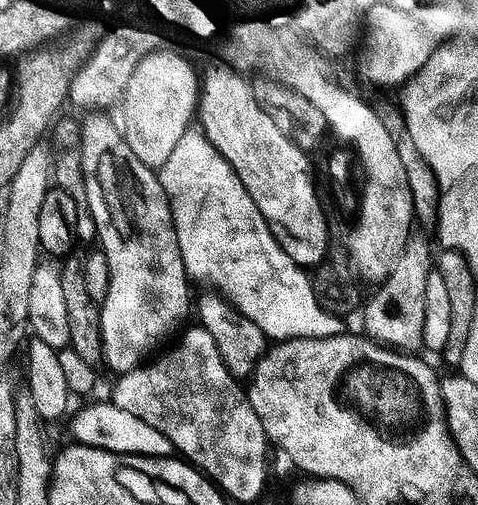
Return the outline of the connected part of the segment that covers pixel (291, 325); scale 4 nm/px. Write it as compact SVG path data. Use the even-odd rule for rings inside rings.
M187 136L180 140L168 164L160 171L162 187L170 198L174 213L174 227L178 233L180 252L184 256L187 275L195 283L211 282L215 291L221 292L231 305L252 320L265 332L267 339L288 342L291 338L331 338L343 333L343 319L329 314L318 303L311 275L280 248L270 225L264 220L260 208L248 196L248 188L214 145L204 136Z

